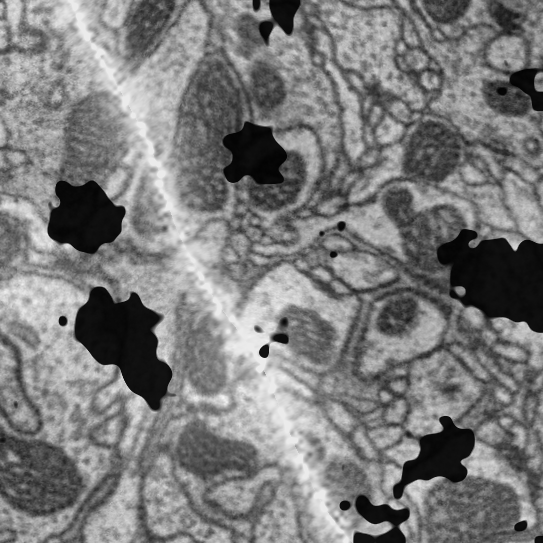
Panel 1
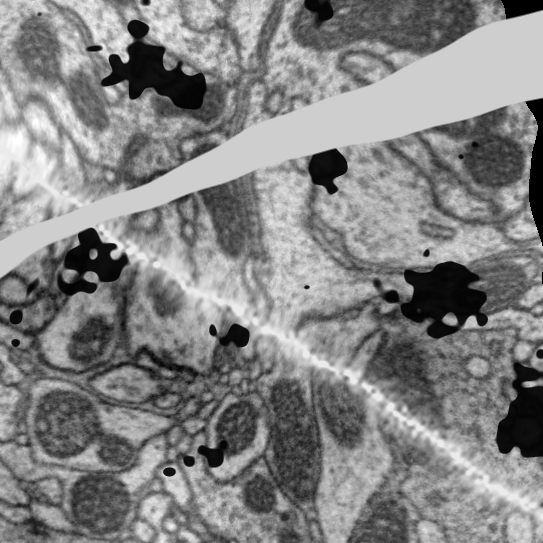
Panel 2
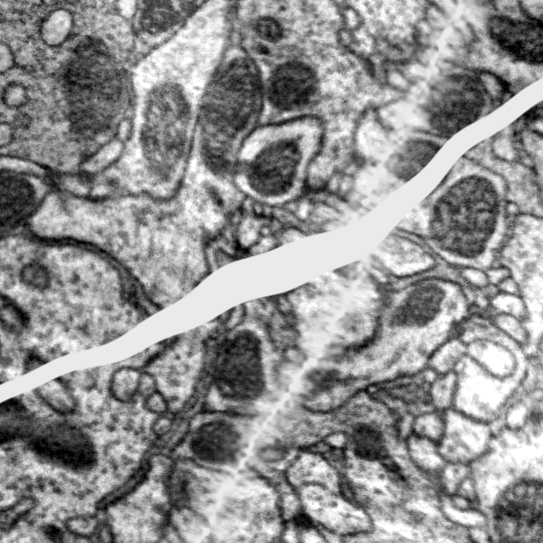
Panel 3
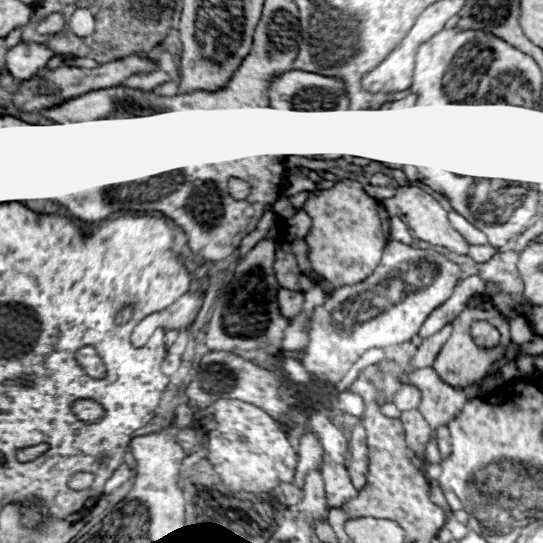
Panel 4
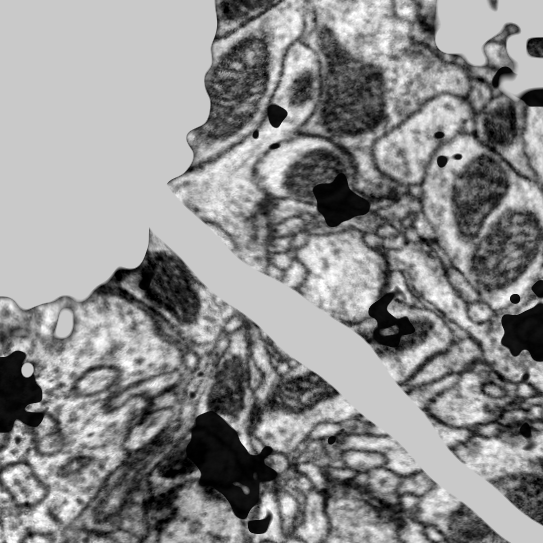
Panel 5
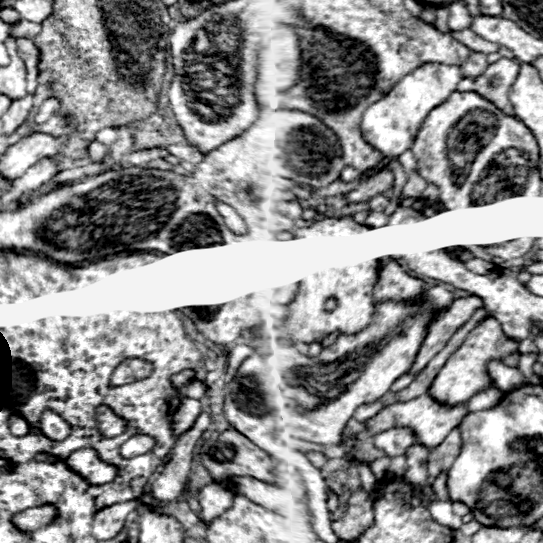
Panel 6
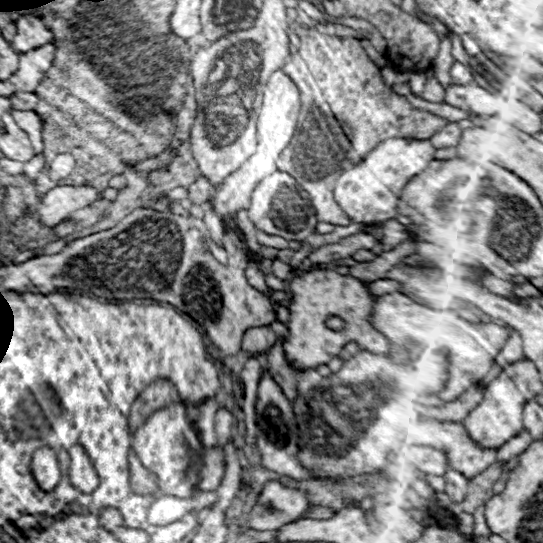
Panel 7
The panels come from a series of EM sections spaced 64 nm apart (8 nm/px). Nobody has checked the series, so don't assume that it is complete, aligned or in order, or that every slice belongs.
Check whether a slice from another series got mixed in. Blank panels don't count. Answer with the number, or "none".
none

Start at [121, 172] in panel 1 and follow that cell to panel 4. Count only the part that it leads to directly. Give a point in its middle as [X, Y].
[49, 88]

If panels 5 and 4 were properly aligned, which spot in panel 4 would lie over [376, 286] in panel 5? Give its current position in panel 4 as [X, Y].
[376, 236]

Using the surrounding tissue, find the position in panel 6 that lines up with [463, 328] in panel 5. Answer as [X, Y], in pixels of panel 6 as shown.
[469, 287]

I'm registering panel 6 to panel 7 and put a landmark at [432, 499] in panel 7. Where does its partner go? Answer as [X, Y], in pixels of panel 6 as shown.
[387, 480]

